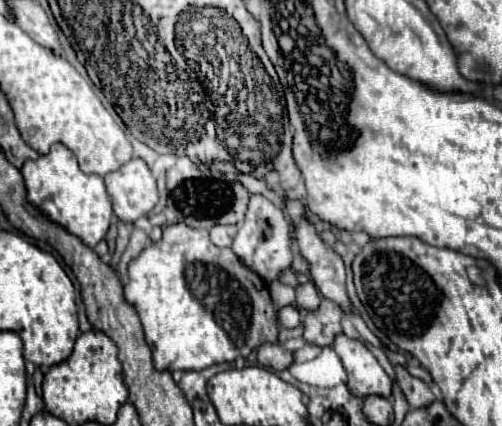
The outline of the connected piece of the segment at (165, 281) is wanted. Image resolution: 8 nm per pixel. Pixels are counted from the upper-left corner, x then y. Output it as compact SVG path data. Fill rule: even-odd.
M185 223L163 227L163 239L145 247L139 257L129 263L129 283L125 299L137 309L145 339L153 351L155 369L159 371L201 371L215 363L247 357L253 347L265 341L277 341L277 309L269 297L267 285L257 273L241 265L233 249L219 249L211 243L207 229L191 229Z

